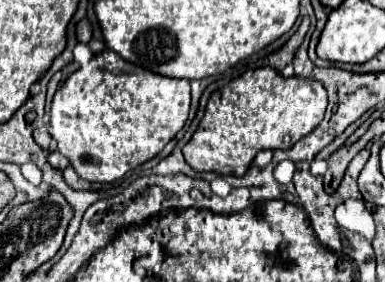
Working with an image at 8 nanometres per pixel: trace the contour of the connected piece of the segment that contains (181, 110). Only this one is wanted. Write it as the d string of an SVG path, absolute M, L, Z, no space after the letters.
M110 49L94 55L60 83L50 107L50 135L58 141L58 151L68 157L74 171L86 181L112 183L134 167L156 157L164 145L184 127L190 111L190 81L160 77L152 71L126 63Z

